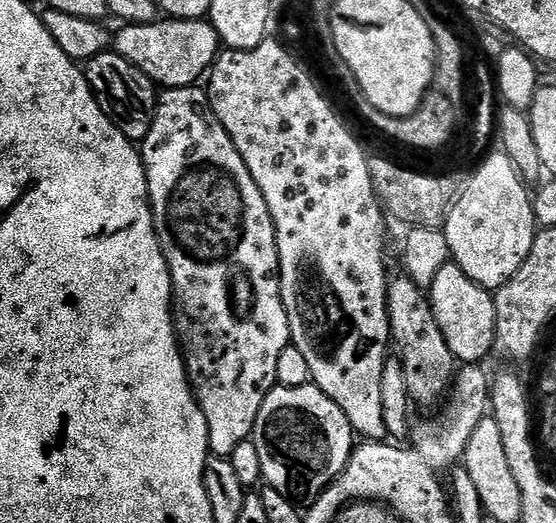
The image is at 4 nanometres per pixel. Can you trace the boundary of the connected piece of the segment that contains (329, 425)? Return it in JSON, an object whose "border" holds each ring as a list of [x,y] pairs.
{"border":[[[309,384],[306,386],[282,386],[277,385],[268,391],[268,395],[262,400],[262,408],[258,408],[258,418],[254,420],[254,428],[252,429],[252,437],[250,441],[254,444],[254,448],[258,448],[258,460],[262,460],[262,479],[271,489],[281,492],[287,492],[293,499],[301,500],[308,493],[319,491],[321,488],[331,484],[331,482],[339,476],[344,470],[352,451],[354,449],[354,431],[350,420],[346,416],[346,412],[342,412],[342,408],[338,408],[338,404],[334,404],[334,400],[330,400],[330,396],[326,396],[315,386]]]}

